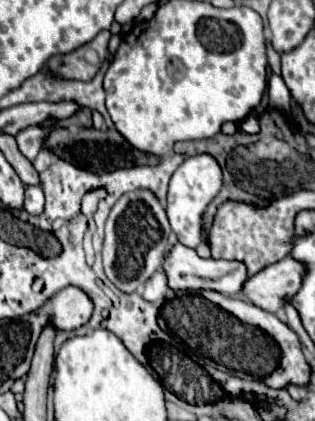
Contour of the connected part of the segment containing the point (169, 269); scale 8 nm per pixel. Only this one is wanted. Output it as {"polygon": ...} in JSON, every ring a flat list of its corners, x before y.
{"polygon":[[176,243,164,259,162,269,168,275,168,287,174,291,200,291,200,289,212,289,222,295,234,297,240,293,240,285,248,277,248,269,242,261,224,261,224,259,202,259,198,253,186,245]]}

